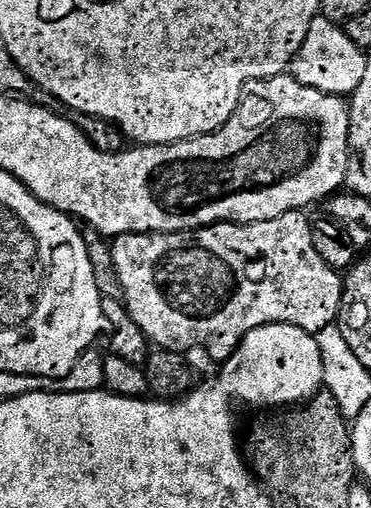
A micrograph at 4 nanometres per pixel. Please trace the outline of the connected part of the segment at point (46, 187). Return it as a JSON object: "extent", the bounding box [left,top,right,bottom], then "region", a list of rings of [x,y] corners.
{"extent":[19,73,351,236],"region":[[[288,73],[276,74],[273,78],[262,78],[248,82],[245,85],[245,92],[241,95],[241,103],[235,108],[235,112],[231,116],[231,120],[227,120],[227,124],[223,124],[223,128],[219,128],[210,134],[204,134],[198,138],[188,138],[182,142],[172,142],[166,146],[142,146],[140,144],[134,145],[132,148],[126,148],[119,151],[118,154],[111,152],[99,152],[97,142],[87,140],[87,136],[83,136],[83,132],[79,132],[79,128],[75,128],[75,124],[64,113],[56,114],[56,109],[47,106],[36,106],[35,103],[29,101],[29,162],[21,162],[21,176],[19,181],[30,190],[43,204],[47,204],[51,208],[55,208],[60,214],[67,214],[74,220],[86,222],[89,226],[94,226],[101,234],[109,234],[108,236],[116,236],[118,234],[176,234],[178,230],[200,230],[202,226],[214,226],[217,222],[262,222],[263,220],[275,220],[275,216],[283,216],[292,210],[305,210],[313,206],[316,202],[324,203],[332,196],[336,195],[338,191],[346,185],[345,177],[348,174],[348,168],[351,163],[351,151],[349,149],[349,102],[344,97],[336,94],[324,94],[315,88],[307,88],[303,84],[299,84],[299,80],[295,80]]]}

